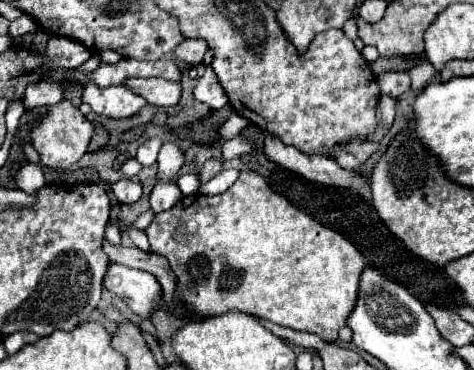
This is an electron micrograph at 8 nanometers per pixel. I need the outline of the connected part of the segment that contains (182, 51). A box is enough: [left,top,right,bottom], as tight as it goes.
[173,39,207,63]

